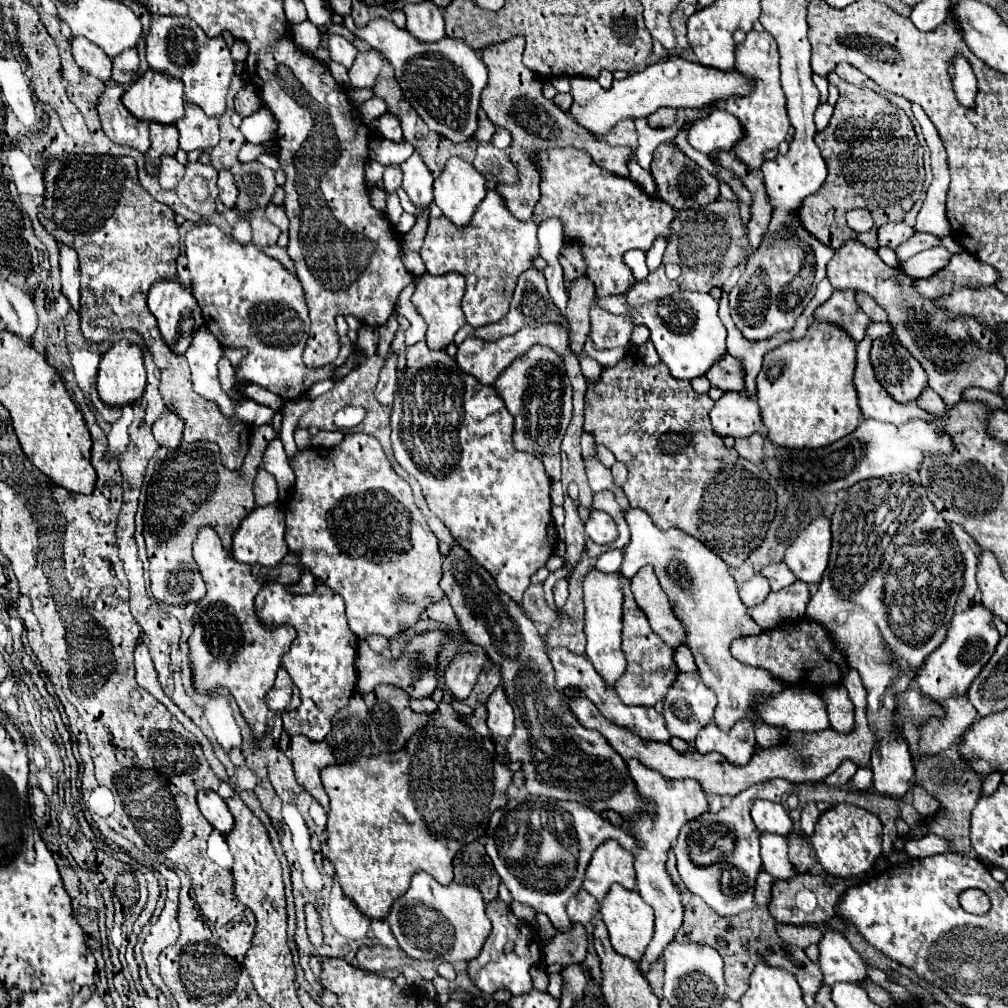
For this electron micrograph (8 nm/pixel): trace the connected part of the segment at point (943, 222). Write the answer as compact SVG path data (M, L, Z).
M918 119L922 125L924 139L932 153L932 173L934 179L928 187L926 201L918 213L914 229L918 233L932 233L932 235L948 235L950 233L950 223L946 219L946 191L950 185L950 171L948 171L948 155L942 139L936 131L936 127L928 121L924 123Z

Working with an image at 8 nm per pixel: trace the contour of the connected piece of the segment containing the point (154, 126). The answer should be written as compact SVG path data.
M150 123L150 149L144 153L148 173L156 173L160 165L160 155L174 155L178 149L178 129L174 125L164 127L162 123Z

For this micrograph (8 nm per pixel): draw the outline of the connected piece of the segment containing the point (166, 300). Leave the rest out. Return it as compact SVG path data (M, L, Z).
M178 277L174 279L158 279L152 289L150 289L150 295L148 295L148 307L150 311L156 315L158 319L158 327L162 331L162 337L164 341L172 347L172 351L176 353L184 353L188 349L190 343L182 343L188 339L192 339L192 335L196 333L196 329L200 325L204 325L204 319L202 319L202 311L200 311L200 305L196 303L194 295L192 295L192 289L190 287L184 287L182 281Z

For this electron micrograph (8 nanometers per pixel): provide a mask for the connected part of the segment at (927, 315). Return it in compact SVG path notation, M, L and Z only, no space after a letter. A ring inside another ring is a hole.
M848 239L830 259L826 277L834 289L848 287L864 291L880 301L894 325L894 335L922 363L928 375L928 387L932 387L944 403L952 405L962 401L962 393L968 387L982 387L992 393L1000 387L1000 379L1004 379L1004 359L996 355L996 335L984 331L974 319L948 319L932 299L920 297L910 287L912 279L908 275L900 275L888 267L874 249L856 239Z

